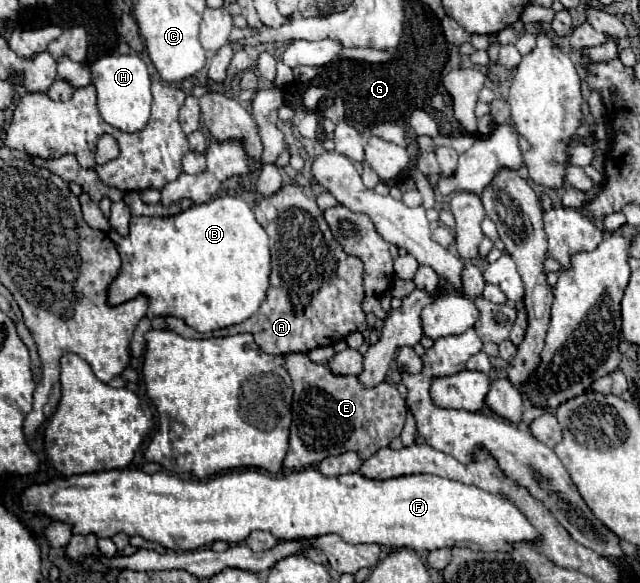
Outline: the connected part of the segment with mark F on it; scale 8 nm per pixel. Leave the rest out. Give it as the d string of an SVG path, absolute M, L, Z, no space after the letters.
M315 467L281 477L271 477L263 469L247 469L207 481L183 481L161 471L149 475L141 469L97 471L33 483L19 495L19 505L25 511L69 523L77 535L127 533L173 551L195 551L215 541L241 543L255 529L269 531L277 539L337 533L347 543L377 543L413 551L453 545L473 551L513 551L513 543L533 543L539 537L513 503L475 485L439 475L365 479L361 473L347 473L325 477Z

